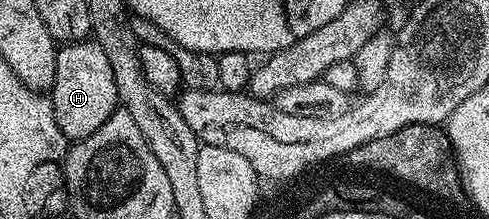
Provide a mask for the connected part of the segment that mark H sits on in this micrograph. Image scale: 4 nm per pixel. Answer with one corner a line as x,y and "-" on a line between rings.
96,41
64,44
57,52
55,81
51,88
53,116
66,140
76,141
91,137
118,110
115,77
107,53

